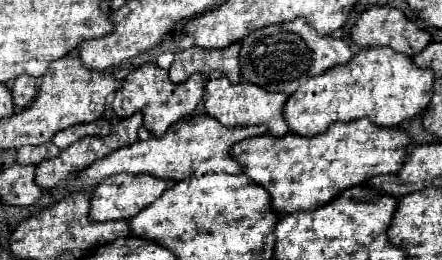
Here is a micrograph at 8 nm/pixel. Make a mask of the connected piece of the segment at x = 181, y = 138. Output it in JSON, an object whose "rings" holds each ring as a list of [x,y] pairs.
{"rings":[[[206,114],[200,116],[190,116],[174,122],[162,138],[148,138],[148,140],[138,140],[136,144],[122,146],[120,150],[114,150],[106,158],[100,158],[86,166],[84,170],[72,174],[68,178],[70,184],[76,188],[86,188],[92,184],[98,184],[100,180],[128,172],[128,174],[152,174],[154,178],[164,178],[164,180],[182,180],[190,174],[194,174],[202,164],[206,164],[208,172],[226,172],[226,174],[240,174],[242,166],[230,158],[230,146],[252,136],[264,134],[264,126],[244,126],[244,128],[228,128],[216,122],[214,118],[208,118]]]}

